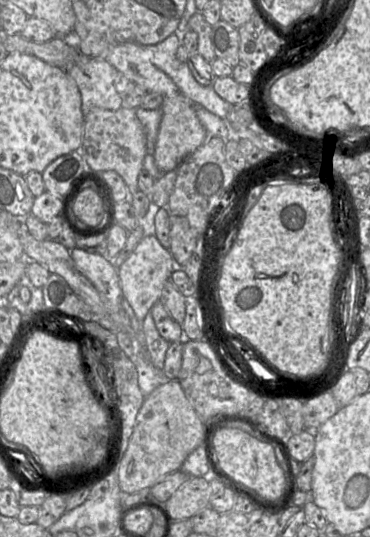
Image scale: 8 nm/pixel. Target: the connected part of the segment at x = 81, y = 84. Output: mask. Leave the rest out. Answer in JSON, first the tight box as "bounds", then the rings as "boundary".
{"bounds":[66,56,122,120],"boundary":[[[83,56],[69,70],[66,71],[76,82],[81,94],[84,120],[86,111],[92,108],[102,108],[116,111],[122,107],[122,96],[116,91],[115,80],[118,71],[105,58],[90,58]]]}

